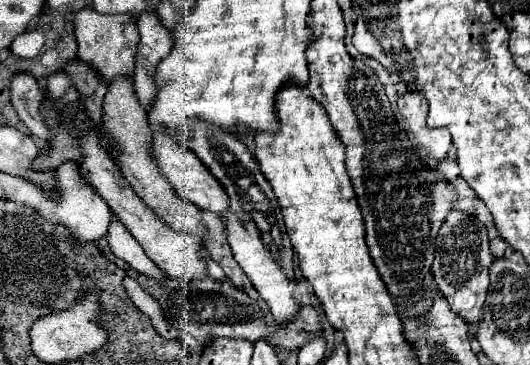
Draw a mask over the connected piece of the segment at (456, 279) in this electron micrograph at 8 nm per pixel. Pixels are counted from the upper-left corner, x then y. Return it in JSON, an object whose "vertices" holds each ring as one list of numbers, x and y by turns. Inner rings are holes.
{"vertices":[[452,211,448,215,448,221,440,229,440,237,436,239,436,261,432,265,432,273,450,309,472,327,476,327,482,321,484,299,490,285,488,277,490,265,492,255,488,249,488,233,484,223,462,211]]}

